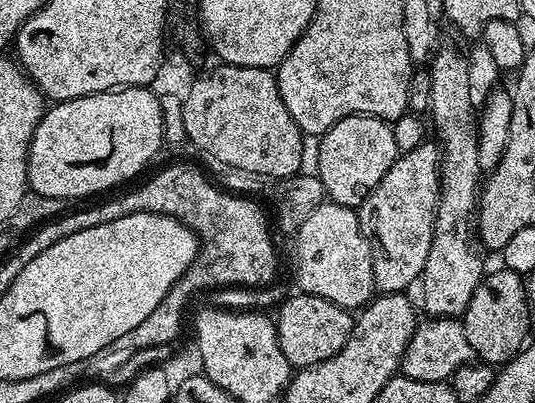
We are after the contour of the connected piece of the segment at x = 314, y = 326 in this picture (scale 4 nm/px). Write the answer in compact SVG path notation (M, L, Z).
M300 292L294 293L294 295L294 298L287 299L278 308L277 314L275 313L279 348L283 348L283 356L287 356L290 367L314 366L331 356L335 356L339 352L339 348L343 348L343 344L347 344L347 340L353 331L355 318L350 311L343 309L342 306L331 304L331 300L323 300L314 294L302 294Z

